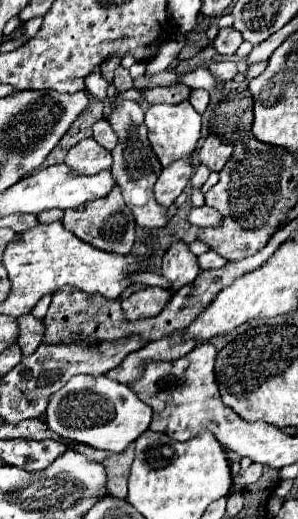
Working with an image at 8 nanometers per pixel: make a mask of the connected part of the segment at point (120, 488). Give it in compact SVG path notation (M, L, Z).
M84 443L74 445L76 451L88 455L88 459L100 461L106 467L108 473L108 489L112 489L114 497L126 497L126 485L128 485L128 475L130 475L130 465L134 461L134 443L126 447L122 453L110 453L102 449L94 449Z

